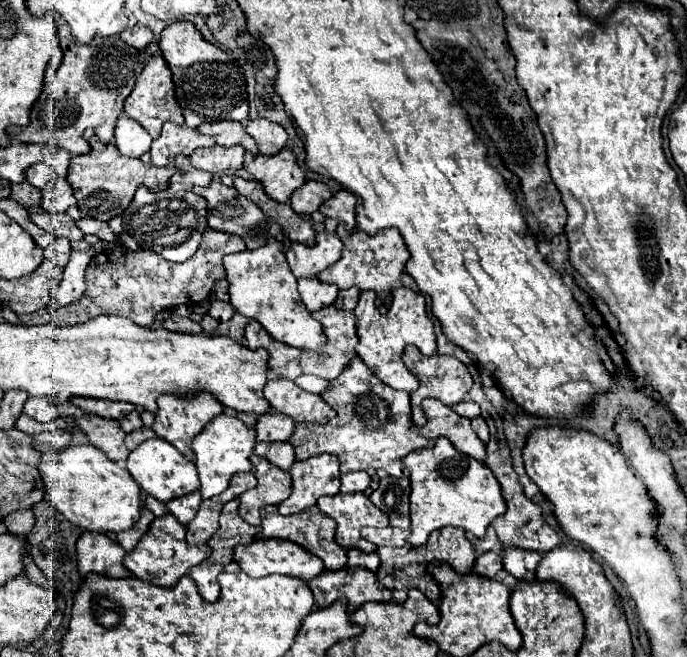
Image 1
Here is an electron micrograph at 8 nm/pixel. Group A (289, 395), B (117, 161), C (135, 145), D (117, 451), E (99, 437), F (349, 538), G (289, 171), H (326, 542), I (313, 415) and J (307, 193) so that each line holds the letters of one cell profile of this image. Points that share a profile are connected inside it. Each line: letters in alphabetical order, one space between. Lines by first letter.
A I
B
C
D E
F
G
H
J

